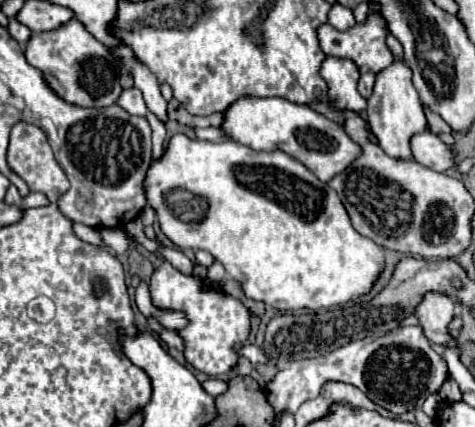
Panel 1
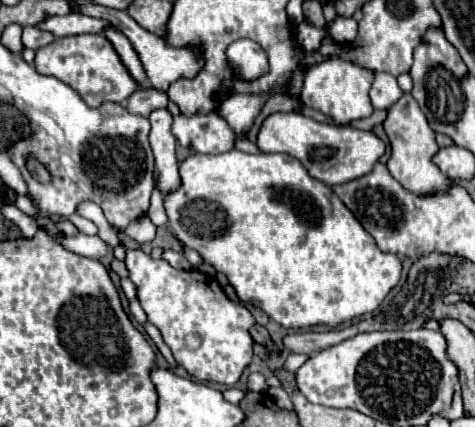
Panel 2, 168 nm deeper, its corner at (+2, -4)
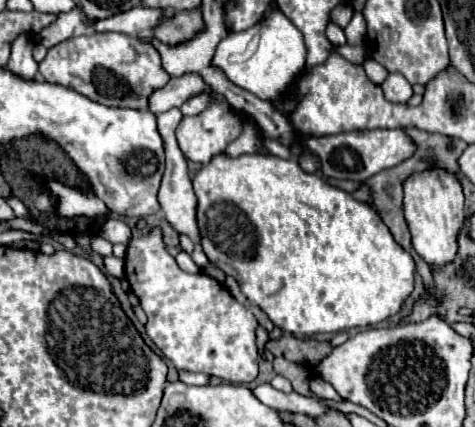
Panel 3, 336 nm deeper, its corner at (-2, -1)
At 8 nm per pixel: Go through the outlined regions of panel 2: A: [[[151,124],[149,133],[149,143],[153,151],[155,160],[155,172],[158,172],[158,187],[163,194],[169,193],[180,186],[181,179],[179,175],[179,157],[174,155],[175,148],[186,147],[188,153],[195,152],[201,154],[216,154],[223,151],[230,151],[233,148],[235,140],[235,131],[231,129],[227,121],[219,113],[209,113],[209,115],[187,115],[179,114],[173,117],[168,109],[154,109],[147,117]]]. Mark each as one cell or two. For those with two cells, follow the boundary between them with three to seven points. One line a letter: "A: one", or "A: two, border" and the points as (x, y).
A: two, border (173, 117), (171, 132), (178, 146)

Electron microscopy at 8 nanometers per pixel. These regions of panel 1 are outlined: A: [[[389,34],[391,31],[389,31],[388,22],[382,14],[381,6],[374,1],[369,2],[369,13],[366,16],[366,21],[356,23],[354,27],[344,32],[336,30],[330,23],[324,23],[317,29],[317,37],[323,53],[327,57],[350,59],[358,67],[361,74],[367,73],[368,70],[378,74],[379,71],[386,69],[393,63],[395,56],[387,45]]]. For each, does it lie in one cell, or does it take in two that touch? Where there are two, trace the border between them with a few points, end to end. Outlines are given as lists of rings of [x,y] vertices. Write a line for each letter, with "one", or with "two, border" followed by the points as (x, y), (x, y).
A: one

